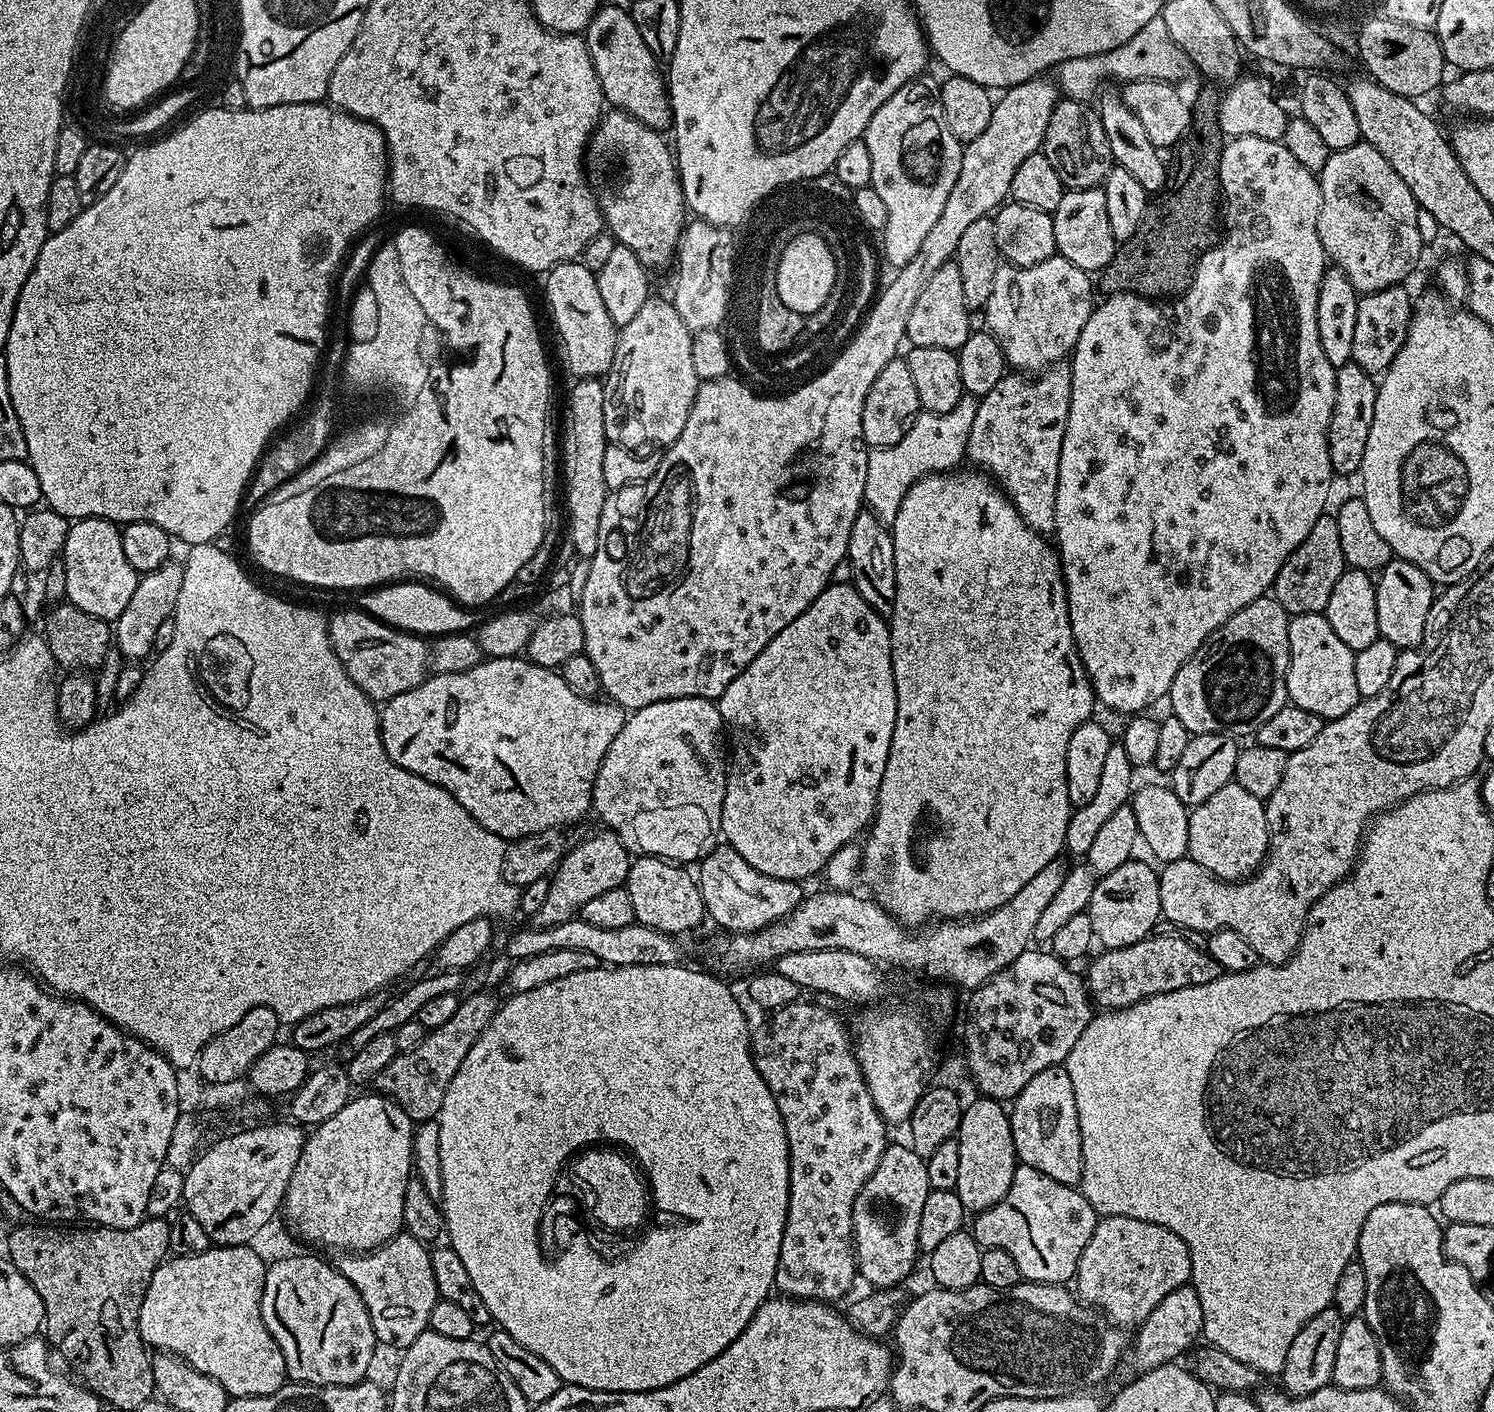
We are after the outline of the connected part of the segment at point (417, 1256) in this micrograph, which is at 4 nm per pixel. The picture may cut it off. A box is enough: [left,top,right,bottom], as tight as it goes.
[334,1234,438,1350]

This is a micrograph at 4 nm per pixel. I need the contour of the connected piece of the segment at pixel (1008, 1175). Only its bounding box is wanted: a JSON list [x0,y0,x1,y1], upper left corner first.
[955,1099,1018,1214]

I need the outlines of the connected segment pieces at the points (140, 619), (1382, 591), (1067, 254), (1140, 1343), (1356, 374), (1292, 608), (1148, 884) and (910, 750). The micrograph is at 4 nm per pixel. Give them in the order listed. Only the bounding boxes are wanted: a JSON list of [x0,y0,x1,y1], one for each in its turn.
[[114,558,184,662],[1376,558,1434,650],[1051,187,1118,273],[1126,1283,1203,1374],[1328,363,1378,477],[1274,515,1345,617],[1087,858,1162,949],[862,470,1097,926]]

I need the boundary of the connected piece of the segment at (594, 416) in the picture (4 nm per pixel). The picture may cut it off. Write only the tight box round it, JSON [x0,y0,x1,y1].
[564,378,609,558]

